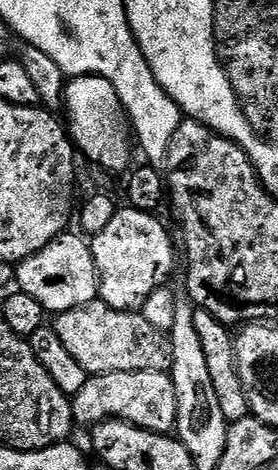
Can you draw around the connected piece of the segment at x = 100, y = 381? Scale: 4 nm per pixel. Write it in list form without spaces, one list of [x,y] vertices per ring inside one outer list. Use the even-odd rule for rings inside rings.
[[[170,372],[96,373],[88,376],[85,387],[73,394],[71,410],[75,416],[75,424],[79,427],[94,427],[102,421],[114,419],[167,435],[174,430],[177,419],[177,391],[171,382]]]

